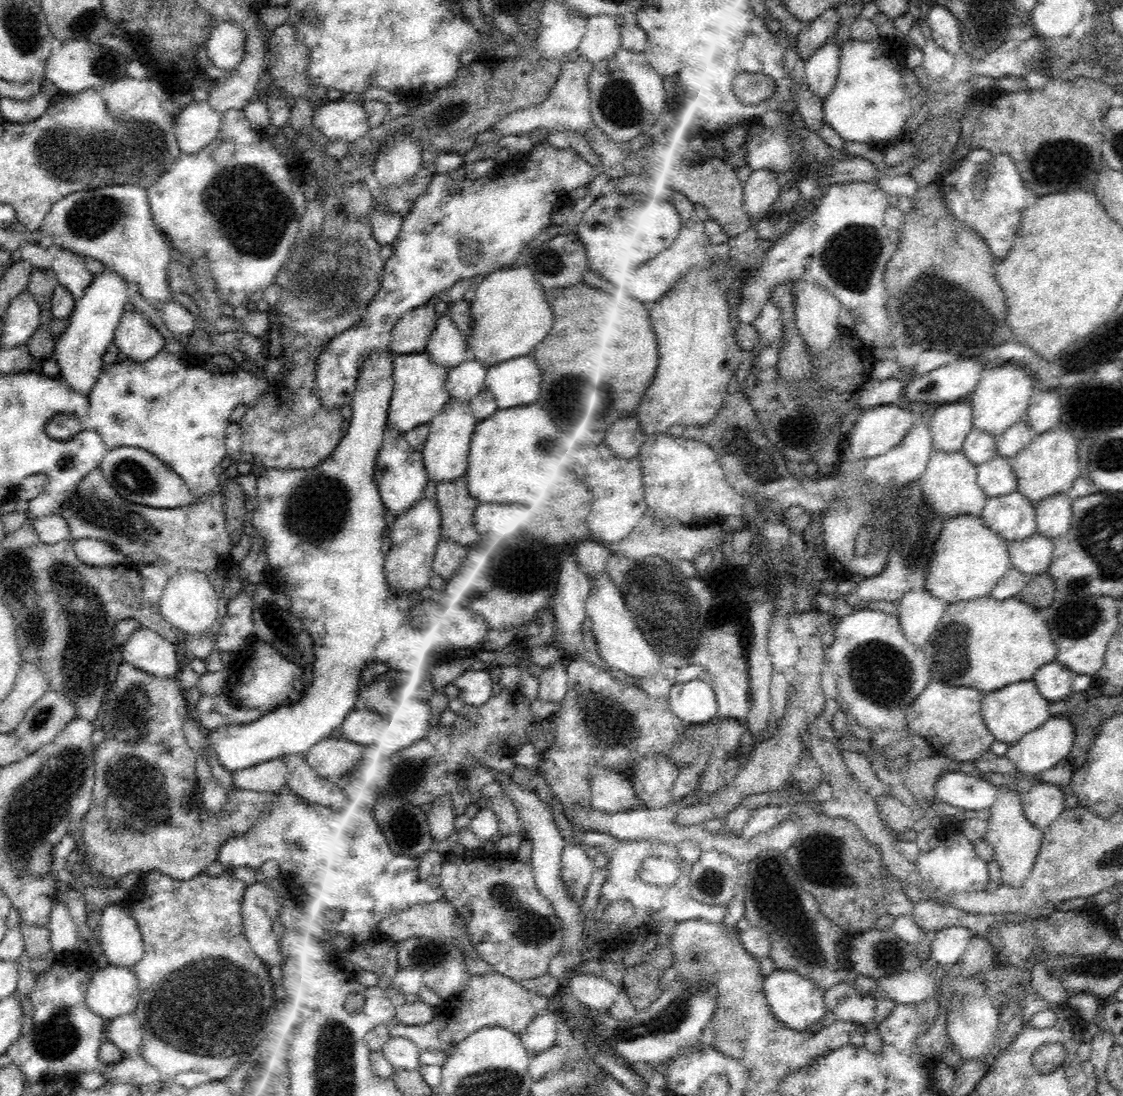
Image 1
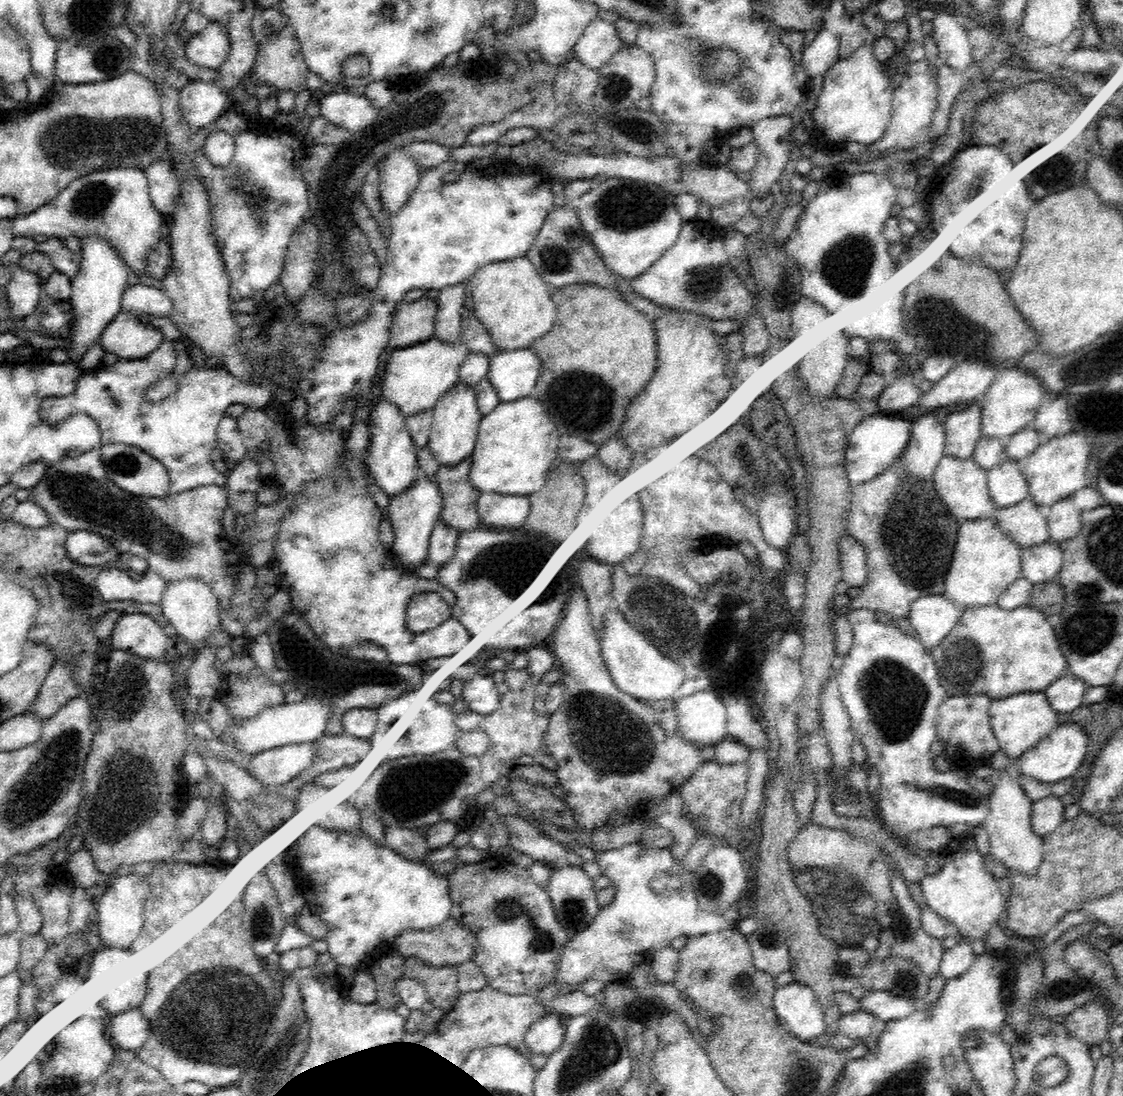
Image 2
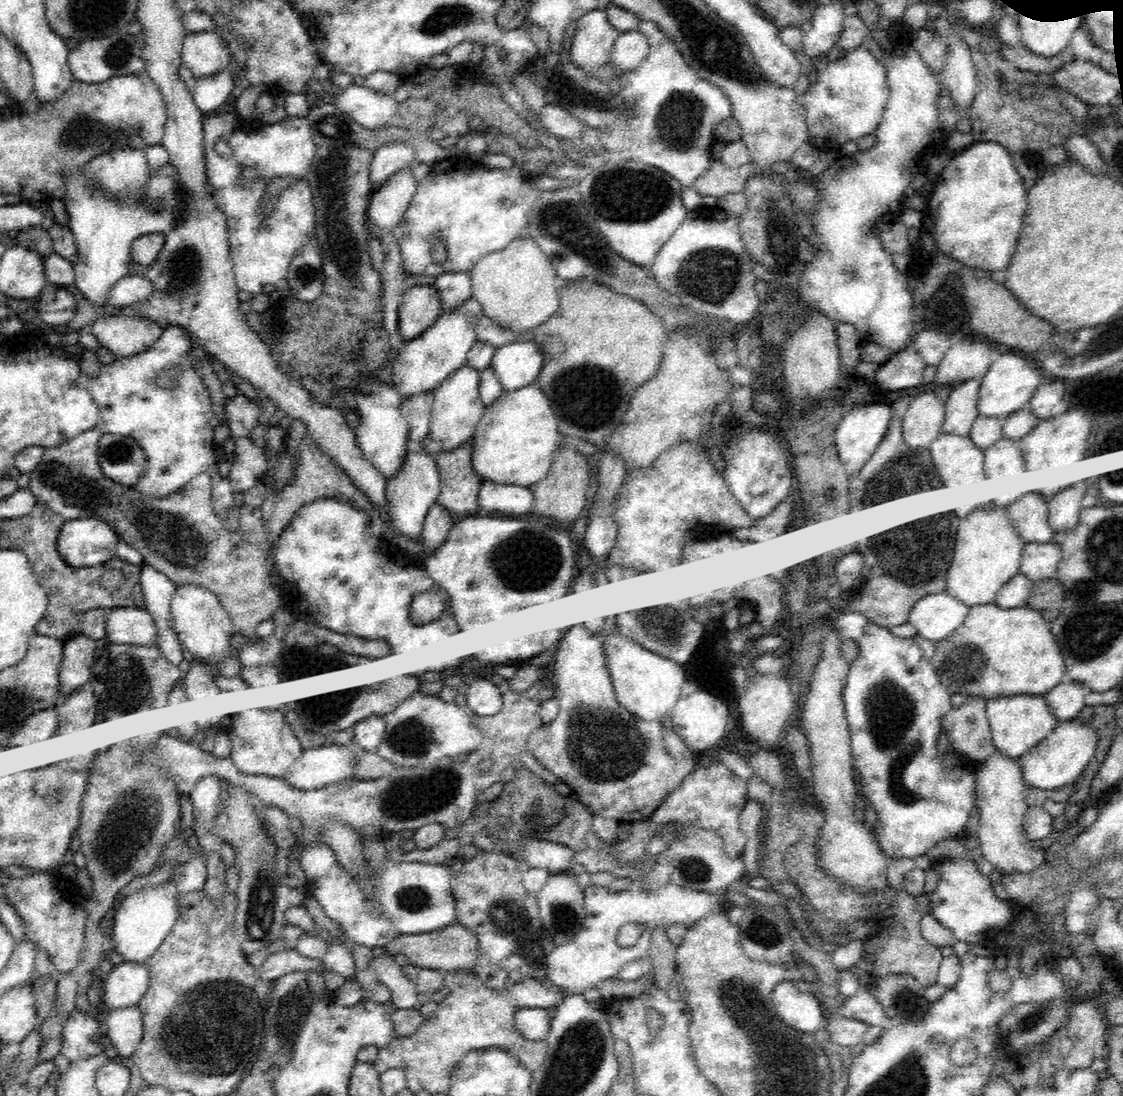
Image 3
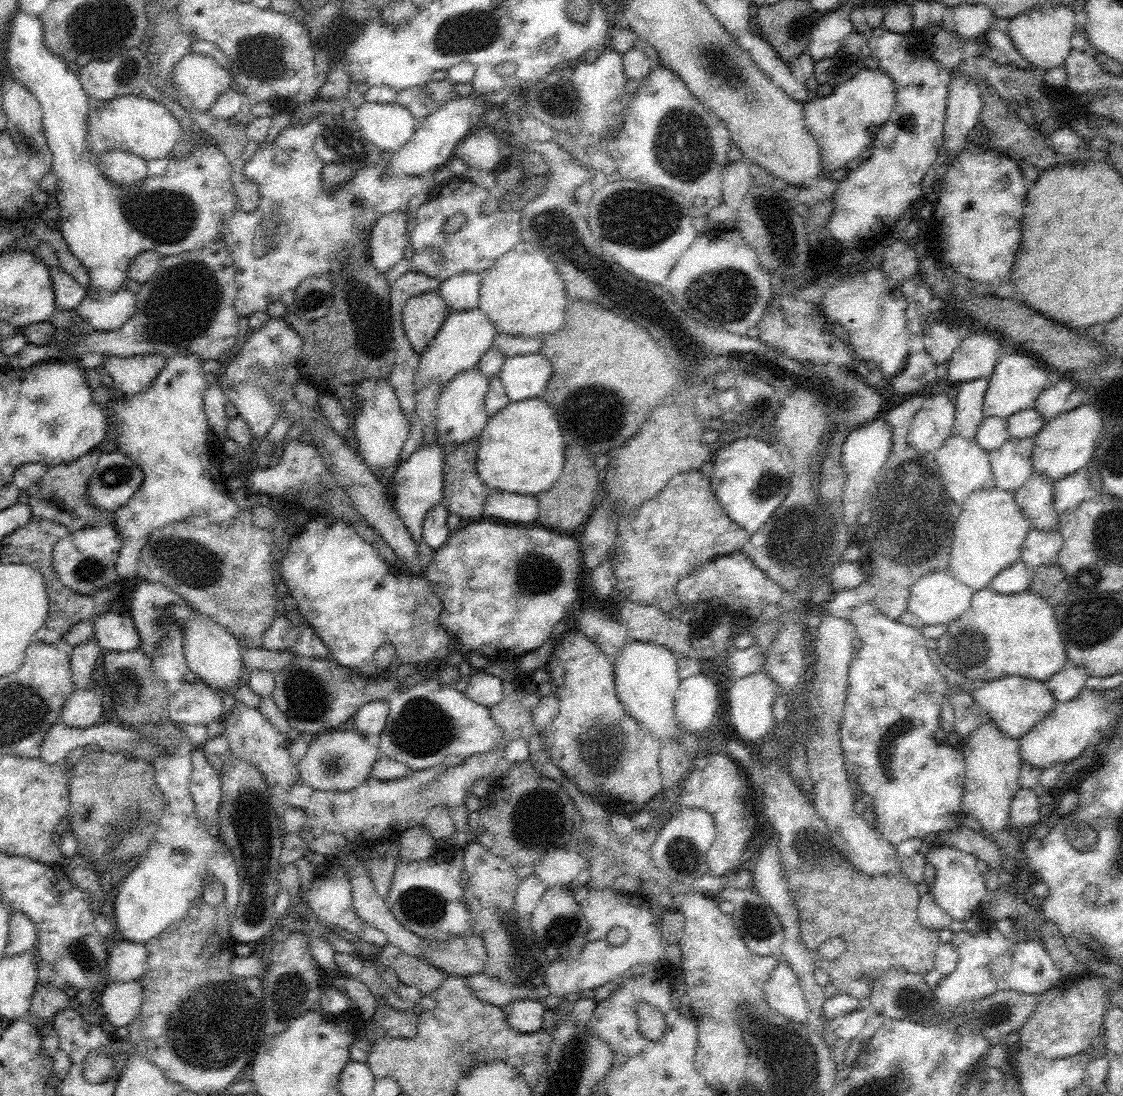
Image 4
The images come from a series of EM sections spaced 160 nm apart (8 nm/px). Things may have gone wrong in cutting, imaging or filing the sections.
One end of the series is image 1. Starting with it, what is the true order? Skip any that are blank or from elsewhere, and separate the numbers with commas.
1, 2, 3, 4

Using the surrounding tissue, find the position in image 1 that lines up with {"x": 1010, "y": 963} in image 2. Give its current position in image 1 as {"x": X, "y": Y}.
{"x": 1003, "y": 949}

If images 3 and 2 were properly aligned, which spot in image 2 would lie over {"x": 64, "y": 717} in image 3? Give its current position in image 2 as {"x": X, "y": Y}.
{"x": 60, "y": 718}

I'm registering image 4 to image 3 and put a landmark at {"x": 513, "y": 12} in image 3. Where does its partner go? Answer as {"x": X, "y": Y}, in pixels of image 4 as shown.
{"x": 517, "y": 29}

